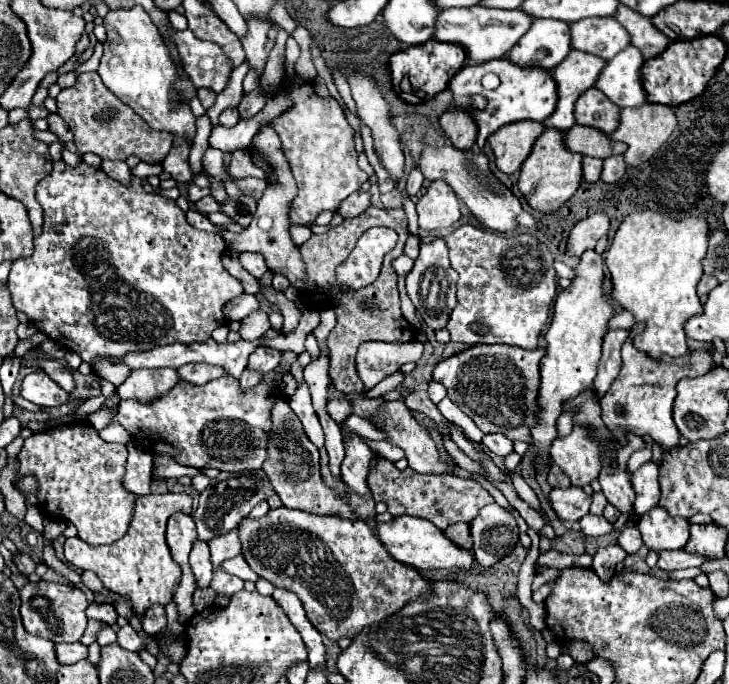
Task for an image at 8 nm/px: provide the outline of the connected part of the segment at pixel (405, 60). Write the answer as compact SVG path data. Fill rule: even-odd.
M428 41L424 45L406 47L388 59L392 89L402 101L406 101L410 105L430 101L436 93L440 93L448 87L450 79L462 69L464 61L466 61L466 53L458 45L452 45L452 43Z

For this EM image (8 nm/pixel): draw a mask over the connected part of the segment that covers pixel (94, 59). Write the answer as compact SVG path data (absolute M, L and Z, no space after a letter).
M96 43L92 56L86 62L75 68L74 71L76 75L78 76L82 73L97 71L101 57L102 43Z

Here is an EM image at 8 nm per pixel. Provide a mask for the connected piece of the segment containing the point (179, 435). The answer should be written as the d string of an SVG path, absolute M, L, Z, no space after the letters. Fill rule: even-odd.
M224 375L220 379L208 381L204 385L192 385L186 381L178 381L176 387L172 387L166 395L156 399L152 405L142 405L136 401L124 401L120 403L120 413L116 415L116 421L148 451L154 453L168 453L178 463L188 467L214 467L218 471L258 471L262 463L266 461L266 447L268 447L268 431L272 427L272 407L278 399L282 399L284 393L278 385L266 385L258 383L254 387L242 389L238 379L232 379L230 375Z

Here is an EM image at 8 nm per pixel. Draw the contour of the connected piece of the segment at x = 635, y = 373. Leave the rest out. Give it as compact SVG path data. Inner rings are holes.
M630 341L622 347L622 371L612 383L610 391L600 399L602 407L602 421L604 425L626 443L626 435L650 435L654 443L668 453L672 447L680 445L680 431L672 421L672 403L674 403L674 387L684 377L700 377L712 369L712 359L708 351L690 351L684 357L662 357L662 359L648 359L642 351L638 351Z

